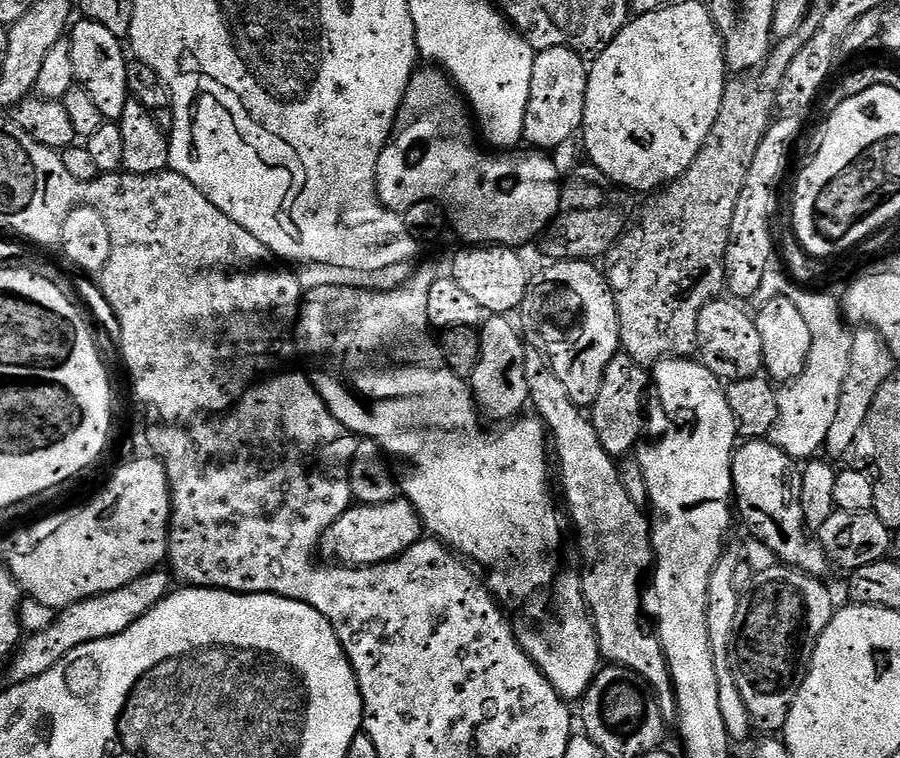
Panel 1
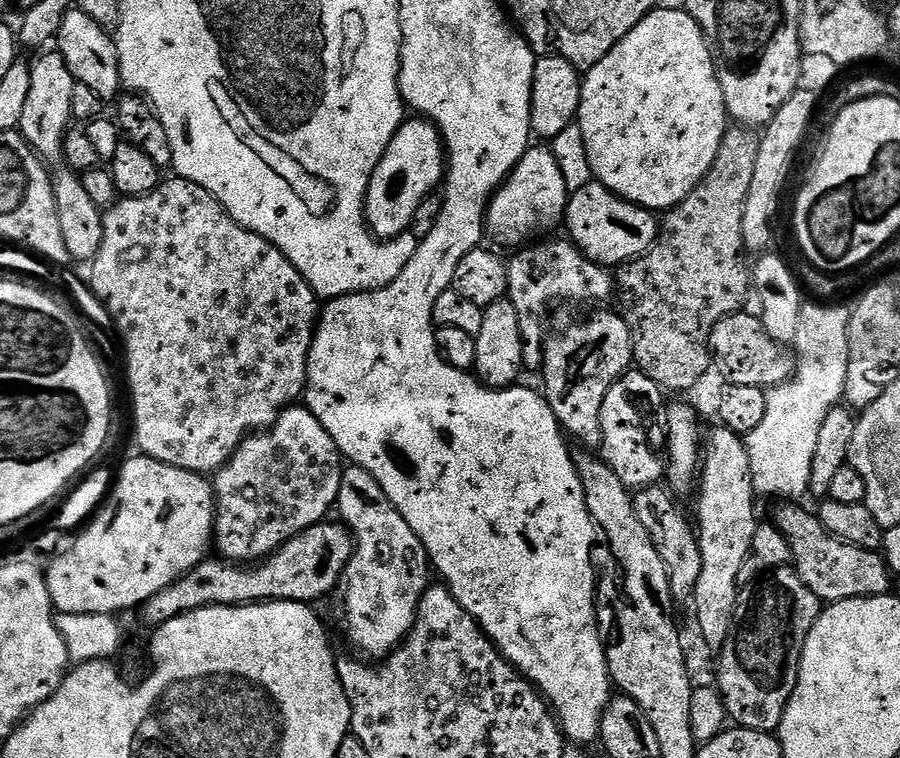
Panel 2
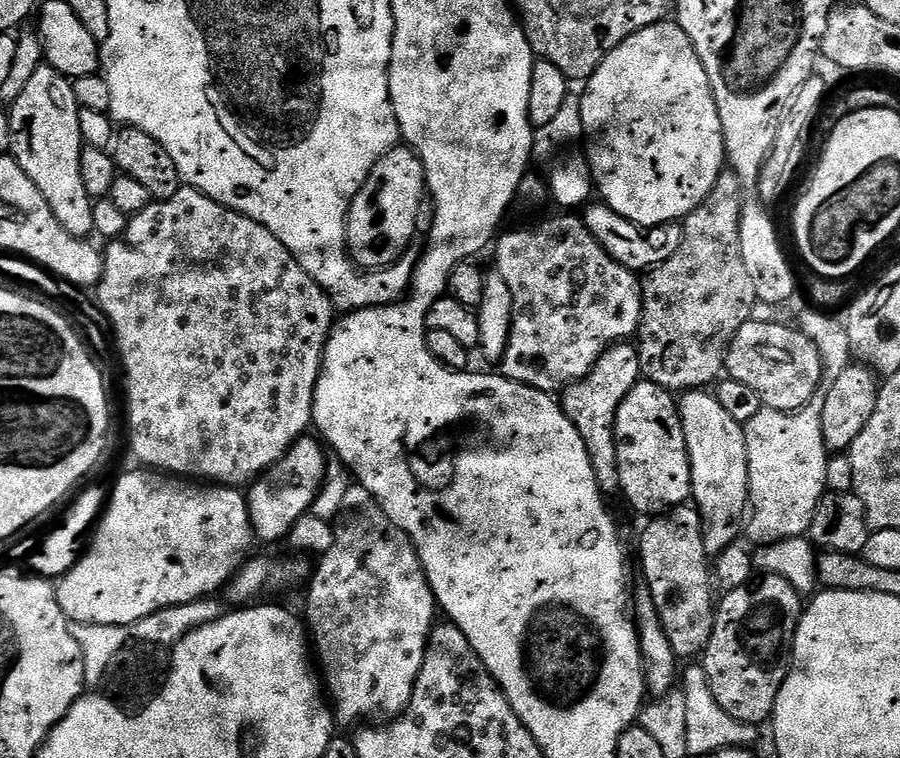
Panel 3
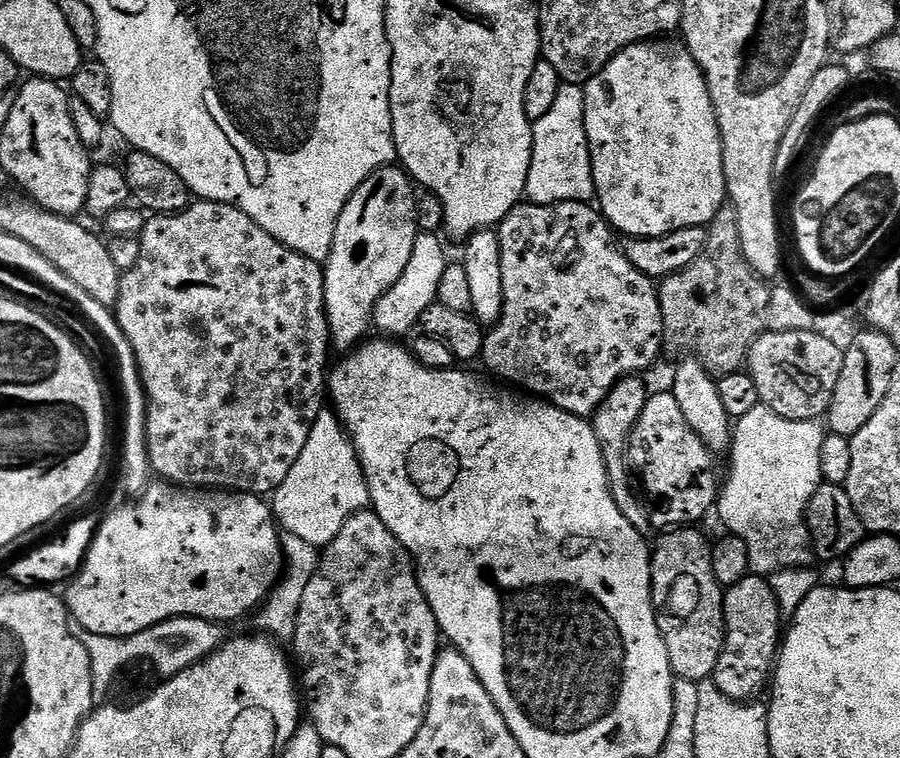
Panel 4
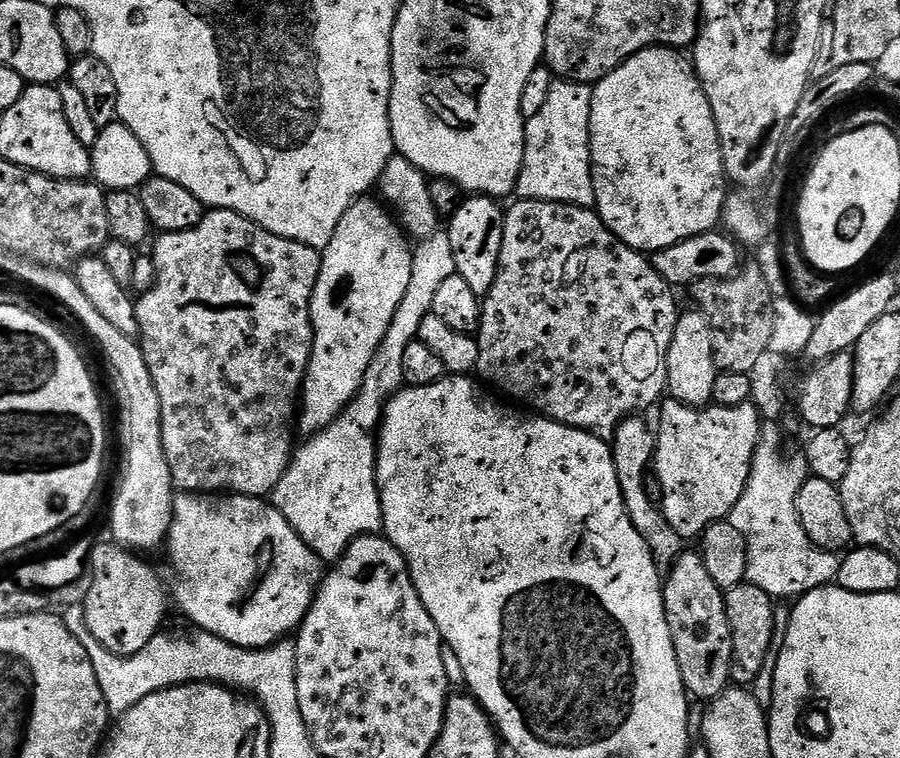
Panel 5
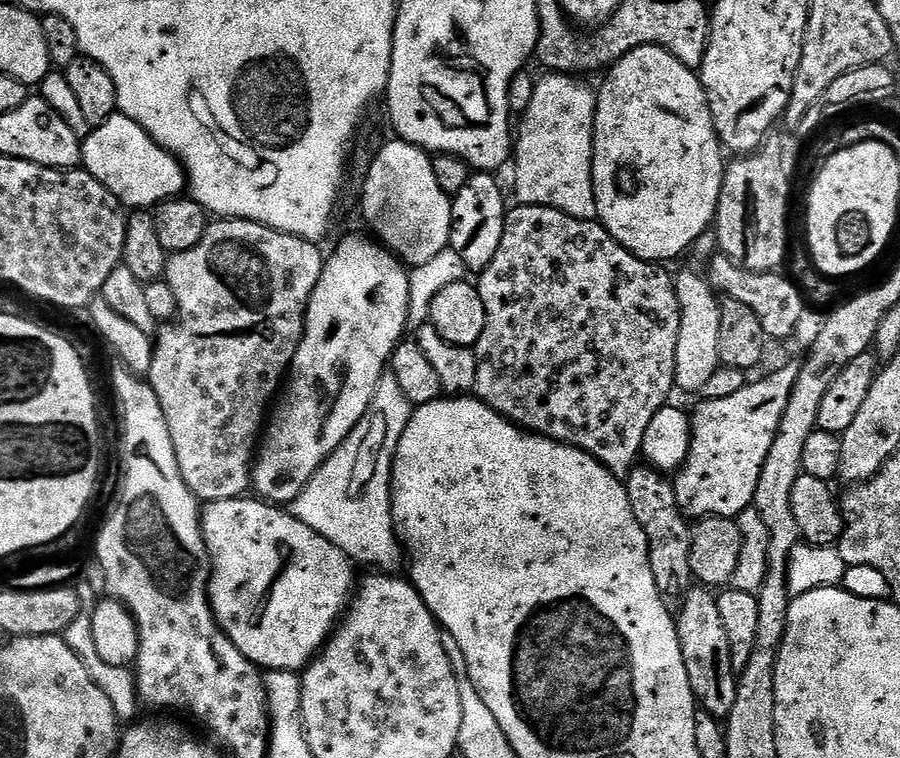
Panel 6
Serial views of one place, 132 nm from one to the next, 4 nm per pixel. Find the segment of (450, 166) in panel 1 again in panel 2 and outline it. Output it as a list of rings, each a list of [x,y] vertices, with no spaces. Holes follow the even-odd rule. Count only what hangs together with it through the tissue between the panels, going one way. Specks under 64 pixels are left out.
[[[423,118],[405,119],[390,146],[386,146],[364,196],[364,218],[372,235],[381,240],[393,240],[409,231],[418,202],[441,187],[445,171],[446,153],[435,124]],[[529,147],[529,150],[514,166],[507,180],[492,194],[486,209],[486,232],[500,244],[525,243],[536,232],[536,228],[548,232],[559,225],[568,209],[569,191],[566,178],[562,178],[562,170],[558,170],[558,162],[554,162],[551,147]]]

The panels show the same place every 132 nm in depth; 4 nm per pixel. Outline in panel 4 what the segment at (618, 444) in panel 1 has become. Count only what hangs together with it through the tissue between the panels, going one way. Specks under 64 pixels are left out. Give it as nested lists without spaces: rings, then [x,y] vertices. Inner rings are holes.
[[[653,391],[628,443],[628,467],[642,492],[644,487],[653,529],[675,530],[699,525],[699,520],[717,507],[716,460],[706,442],[688,425],[682,410],[678,410],[672,391]]]

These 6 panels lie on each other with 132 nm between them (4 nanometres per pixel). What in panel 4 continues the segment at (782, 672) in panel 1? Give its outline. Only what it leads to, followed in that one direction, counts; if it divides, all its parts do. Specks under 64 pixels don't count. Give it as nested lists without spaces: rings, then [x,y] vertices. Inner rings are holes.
[[[747,574],[725,591],[724,630],[724,649],[710,679],[735,704],[755,701],[773,679],[782,643],[780,604],[765,577]]]

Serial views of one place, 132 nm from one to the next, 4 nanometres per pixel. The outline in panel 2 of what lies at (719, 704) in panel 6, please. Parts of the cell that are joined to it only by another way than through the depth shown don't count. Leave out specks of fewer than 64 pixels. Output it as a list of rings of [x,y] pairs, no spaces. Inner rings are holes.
[[[652,484],[648,488],[635,489],[632,497],[634,514],[642,521],[646,534],[650,534],[650,542],[654,542],[654,550],[662,554],[662,562],[668,567],[670,590],[673,601],[691,601],[694,586],[698,586],[698,574],[702,570],[702,554],[700,541],[694,531],[693,521],[672,501],[673,493],[660,484]]]

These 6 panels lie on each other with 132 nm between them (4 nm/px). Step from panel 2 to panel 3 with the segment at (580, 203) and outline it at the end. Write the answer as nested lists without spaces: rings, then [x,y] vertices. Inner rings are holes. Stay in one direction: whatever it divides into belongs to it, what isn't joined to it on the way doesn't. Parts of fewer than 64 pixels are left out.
[[[603,202],[589,203],[583,209],[582,219],[590,234],[594,234],[594,238],[602,246],[602,250],[606,250],[606,254],[610,254],[614,262],[626,266],[637,274],[647,273],[656,265],[664,264],[670,258],[674,258],[674,254],[678,254],[678,246],[682,246],[684,226],[680,222],[662,224],[659,228],[651,229],[649,235],[640,225],[622,218],[622,214],[610,210],[610,206]],[[648,236],[652,236],[652,240]]]

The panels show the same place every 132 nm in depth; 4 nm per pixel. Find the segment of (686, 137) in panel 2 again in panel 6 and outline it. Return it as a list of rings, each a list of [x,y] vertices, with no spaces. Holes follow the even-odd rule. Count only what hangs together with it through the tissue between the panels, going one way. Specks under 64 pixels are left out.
[[[647,44],[641,48],[635,48],[627,52],[617,64],[612,65],[611,68],[607,69],[606,75],[608,76],[604,80],[604,85],[599,85],[598,95],[596,97],[596,121],[594,122],[594,154],[592,155],[592,181],[594,182],[594,198],[598,202],[598,210],[596,215],[599,223],[604,225],[606,231],[609,232],[612,237],[617,240],[626,250],[630,250],[639,260],[650,260],[653,262],[668,262],[664,260],[672,260],[675,256],[680,256],[684,251],[691,249],[695,245],[696,241],[701,236],[705,235],[709,231],[709,228],[713,225],[716,219],[716,207],[720,201],[720,195],[722,194],[722,182],[724,181],[724,170],[726,167],[725,149],[722,147],[718,134],[716,133],[716,127],[714,126],[714,118],[712,117],[712,111],[710,110],[710,102],[708,101],[708,95],[704,89],[703,84],[700,82],[700,77],[693,69],[688,68],[678,58],[674,58],[671,52],[668,52],[664,48],[659,48],[653,44]]]

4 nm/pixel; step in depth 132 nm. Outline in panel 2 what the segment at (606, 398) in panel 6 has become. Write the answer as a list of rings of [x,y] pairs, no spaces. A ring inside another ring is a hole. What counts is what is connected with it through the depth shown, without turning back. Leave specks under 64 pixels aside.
[[[548,240],[545,244],[521,247],[513,260],[507,261],[508,295],[518,310],[518,330],[522,334],[523,367],[539,369],[544,363],[544,319],[548,316],[548,300],[608,300],[614,296],[614,276],[586,258],[571,240]]]

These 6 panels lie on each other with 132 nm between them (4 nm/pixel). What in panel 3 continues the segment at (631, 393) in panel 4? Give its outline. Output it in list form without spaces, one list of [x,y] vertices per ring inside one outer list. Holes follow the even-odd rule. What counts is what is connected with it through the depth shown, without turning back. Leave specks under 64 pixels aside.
[[[621,342],[606,349],[602,358],[592,368],[591,374],[577,384],[565,388],[558,400],[566,418],[574,422],[574,430],[582,434],[582,442],[586,442],[586,450],[590,454],[590,466],[594,466],[594,478],[601,492],[608,498],[620,492],[616,415],[630,390],[634,390],[634,386],[639,384],[641,379],[639,347],[632,342]]]

